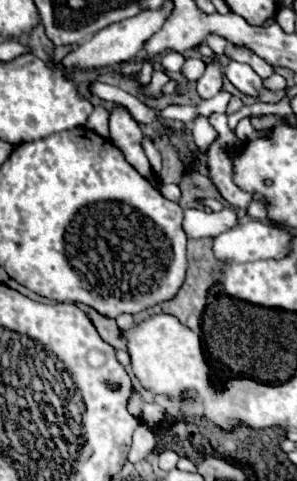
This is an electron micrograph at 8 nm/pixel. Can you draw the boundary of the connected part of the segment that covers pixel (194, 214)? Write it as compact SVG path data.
M185 208L183 210L183 230L187 238L215 238L221 232L227 232L235 228L237 216L233 208L223 208L221 212L205 212L197 208Z

